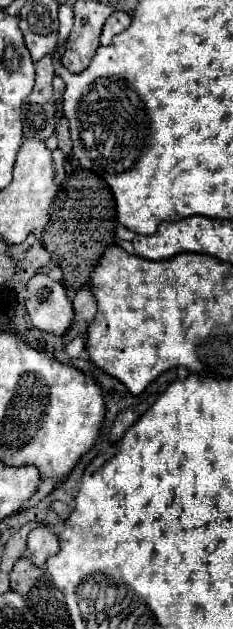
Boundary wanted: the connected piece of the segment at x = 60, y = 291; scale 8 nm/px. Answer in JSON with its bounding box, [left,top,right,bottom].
[26,274,74,336]

